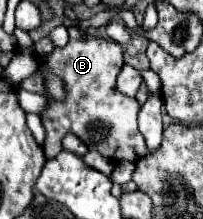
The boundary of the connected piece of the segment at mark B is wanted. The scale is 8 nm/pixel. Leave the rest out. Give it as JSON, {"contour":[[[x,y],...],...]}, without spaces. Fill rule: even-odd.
{"contour":[[[70,29],[70,41],[66,47],[54,47],[50,55],[36,57],[38,59],[38,71],[24,79],[20,87],[24,87],[30,93],[38,93],[46,97],[46,109],[40,113],[42,125],[46,129],[46,141],[42,145],[46,159],[52,159],[62,149],[62,135],[69,133],[78,135],[82,139],[88,139],[90,149],[98,149],[104,157],[114,161],[140,161],[146,157],[146,143],[138,131],[138,111],[140,105],[134,97],[126,97],[116,91],[116,77],[124,65],[122,59],[122,47],[108,39],[96,39],[80,37],[80,29]],[[44,71],[54,73],[64,83],[64,99],[56,101],[46,91],[46,79]]]}

